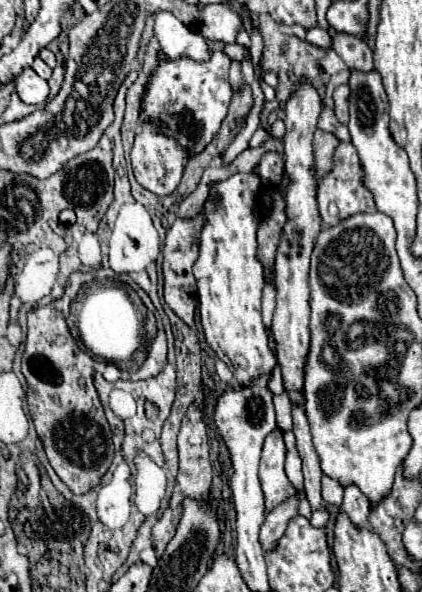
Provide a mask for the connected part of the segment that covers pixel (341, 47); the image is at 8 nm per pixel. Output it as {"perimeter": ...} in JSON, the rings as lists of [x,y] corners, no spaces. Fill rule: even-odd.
{"perimeter":[[[338,31],[332,37],[332,49],[344,59],[344,63],[350,69],[360,69],[360,71],[374,69],[372,51],[370,51],[370,47],[360,37],[354,37],[350,33]]]}

